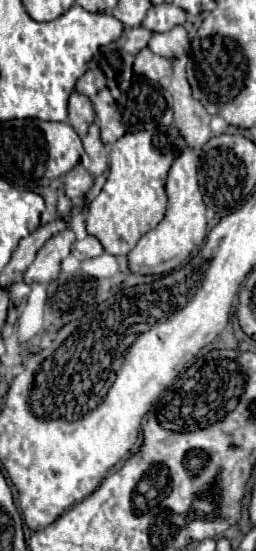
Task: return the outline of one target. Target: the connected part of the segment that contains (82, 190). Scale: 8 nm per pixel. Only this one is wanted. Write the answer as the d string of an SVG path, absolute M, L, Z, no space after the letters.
M76 165L72 171L68 171L62 177L62 181L64 181L64 187L66 187L66 195L74 201L74 199L80 199L82 195L88 193L88 189L94 183L94 177L82 165Z

